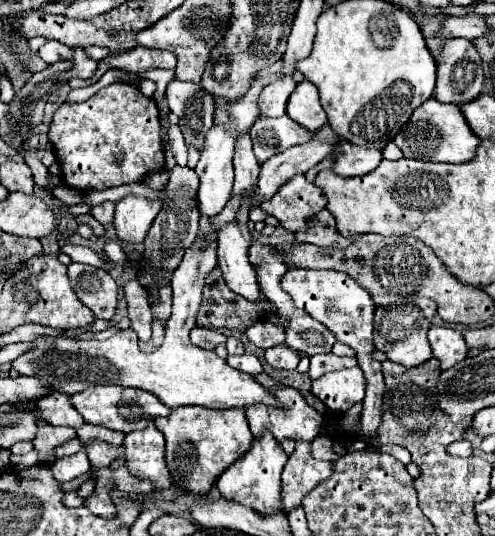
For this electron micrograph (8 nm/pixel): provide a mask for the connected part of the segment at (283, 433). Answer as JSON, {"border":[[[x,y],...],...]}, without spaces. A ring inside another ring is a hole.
{"border":[[[281,387],[279,391],[273,391],[275,397],[287,407],[287,409],[271,409],[271,407],[263,407],[263,405],[255,405],[255,407],[247,407],[247,421],[251,427],[251,433],[255,439],[259,439],[265,431],[269,431],[279,443],[283,439],[293,439],[293,441],[313,441],[323,425],[323,415],[317,413],[311,405],[305,403],[305,399],[301,397],[301,393],[293,387]]]}

